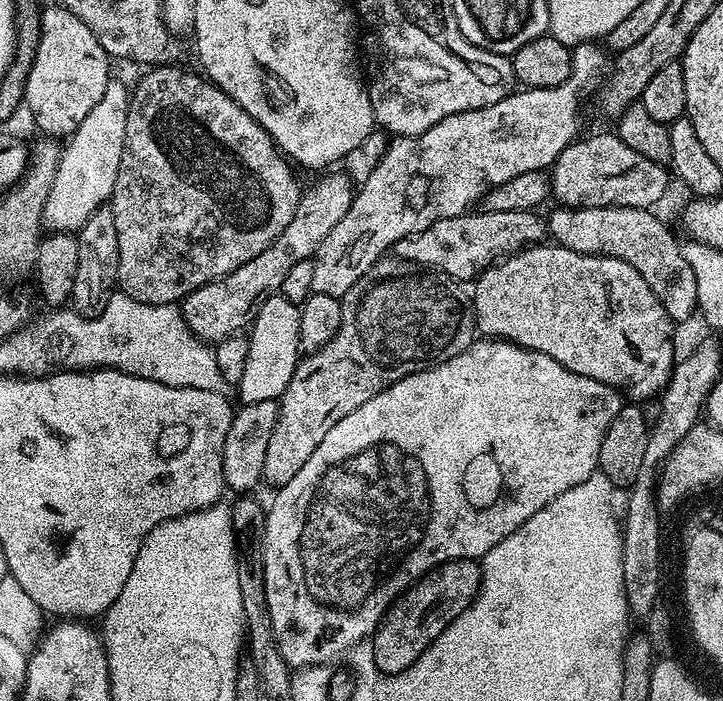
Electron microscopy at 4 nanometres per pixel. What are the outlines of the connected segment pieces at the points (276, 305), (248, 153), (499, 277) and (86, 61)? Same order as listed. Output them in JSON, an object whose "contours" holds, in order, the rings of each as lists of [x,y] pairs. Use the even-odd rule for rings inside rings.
{"contours":[[[[279,294],[261,301],[248,330],[248,348],[242,378],[236,391],[243,404],[279,399],[293,377],[300,358],[300,308]]],[[[156,66],[148,72],[136,88],[131,89],[126,118],[126,142],[122,146],[122,162],[118,166],[118,182],[114,182],[110,199],[112,217],[114,218],[114,234],[118,240],[118,278],[116,283],[119,291],[124,292],[138,302],[150,304],[173,304],[183,301],[194,290],[206,286],[212,280],[221,280],[226,274],[238,270],[238,266],[246,266],[250,258],[258,258],[266,246],[290,226],[294,218],[294,210],[298,210],[302,184],[296,181],[292,173],[293,167],[285,159],[276,143],[266,134],[266,130],[242,106],[235,104],[223,90],[217,88],[211,80],[203,75],[195,76],[180,66]]],[[[541,242],[491,264],[476,277],[474,287],[472,311],[476,313],[476,327],[485,337],[509,340],[546,354],[554,362],[562,362],[566,370],[617,389],[632,402],[659,397],[672,377],[677,359],[672,349],[674,321],[666,314],[662,302],[654,298],[654,290],[646,286],[646,278],[627,262],[578,254],[555,242]]],[[[62,6],[45,7],[42,12],[42,38],[38,42],[38,54],[34,54],[34,66],[26,82],[24,104],[32,111],[32,120],[48,138],[71,137],[74,130],[94,110],[102,98],[110,79],[110,57],[94,38],[90,26],[82,22],[70,10]]]]}

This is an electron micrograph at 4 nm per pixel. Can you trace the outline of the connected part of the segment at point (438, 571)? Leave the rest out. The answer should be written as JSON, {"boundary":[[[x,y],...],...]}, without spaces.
{"boundary":[[[451,560],[433,568],[421,580],[417,580],[404,595],[399,596],[388,608],[388,612],[380,619],[380,625],[370,637],[372,645],[372,660],[378,666],[380,672],[387,676],[393,676],[406,671],[429,646],[454,622],[476,599],[480,590],[480,565],[475,560]]]}

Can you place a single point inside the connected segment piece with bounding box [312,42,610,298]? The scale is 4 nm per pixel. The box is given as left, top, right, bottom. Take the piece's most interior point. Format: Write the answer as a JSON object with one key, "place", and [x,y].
{"place":[444,172]}

